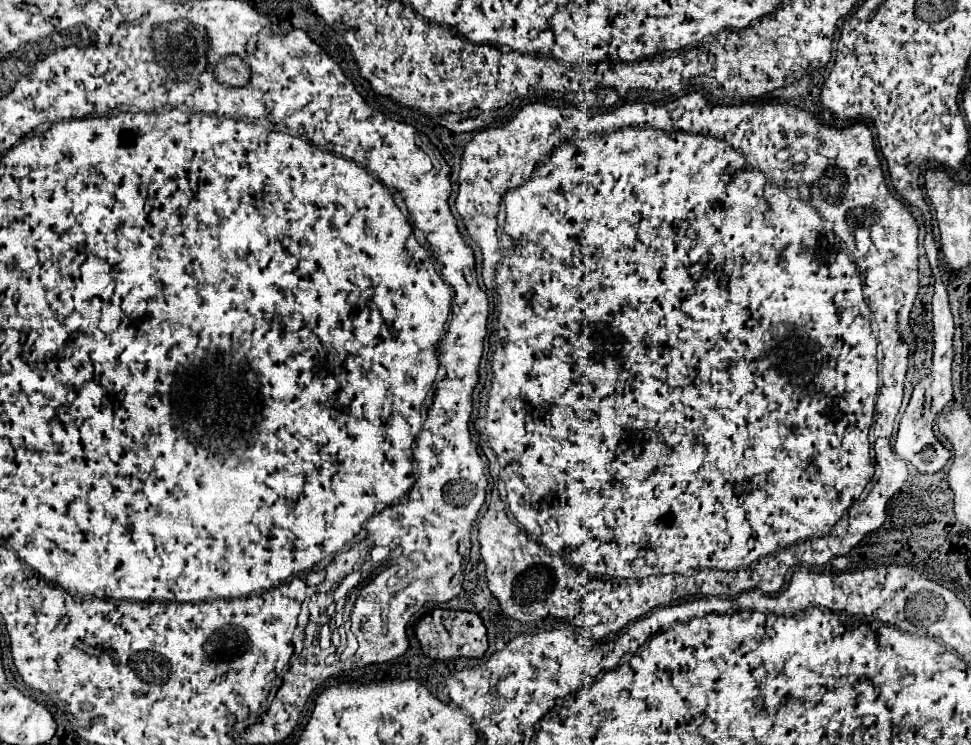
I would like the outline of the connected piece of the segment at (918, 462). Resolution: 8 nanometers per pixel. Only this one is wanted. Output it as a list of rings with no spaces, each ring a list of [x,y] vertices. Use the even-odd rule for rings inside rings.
[[[942,278],[936,280],[934,284],[934,296],[932,296],[932,340],[934,340],[934,354],[932,354],[932,372],[924,376],[912,390],[912,398],[908,402],[908,408],[900,420],[898,436],[896,436],[896,452],[914,464],[914,468],[922,474],[932,474],[938,472],[948,460],[950,460],[950,450],[936,438],[932,424],[936,416],[944,410],[944,406],[952,400],[952,338],[954,338],[954,320],[948,304],[948,292],[942,282]]]

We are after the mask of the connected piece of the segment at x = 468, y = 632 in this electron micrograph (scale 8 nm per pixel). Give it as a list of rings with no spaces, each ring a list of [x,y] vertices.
[[[436,608],[418,620],[414,630],[420,640],[422,652],[438,660],[448,660],[448,658],[458,658],[458,656],[480,658],[488,648],[488,638],[486,638],[486,628],[484,628],[482,618],[476,612],[468,612],[468,610]]]

